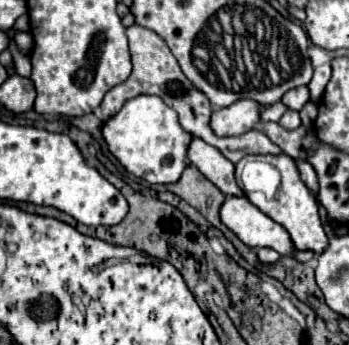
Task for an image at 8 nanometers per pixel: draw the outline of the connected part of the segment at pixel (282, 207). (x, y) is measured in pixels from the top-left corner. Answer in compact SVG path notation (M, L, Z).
M280 154L280 156L260 156L260 160L270 162L270 164L274 164L280 170L282 184L280 184L280 188L278 188L278 192L276 192L276 196L272 200L252 198L252 204L256 208L260 208L266 216L276 220L280 226L286 228L286 232L290 234L290 240L292 240L296 250L310 250L314 254L324 252L324 248L328 248L328 234L326 234L324 224L320 220L318 202L316 202L314 194L302 184L294 160L290 156L286 156L286 154Z

